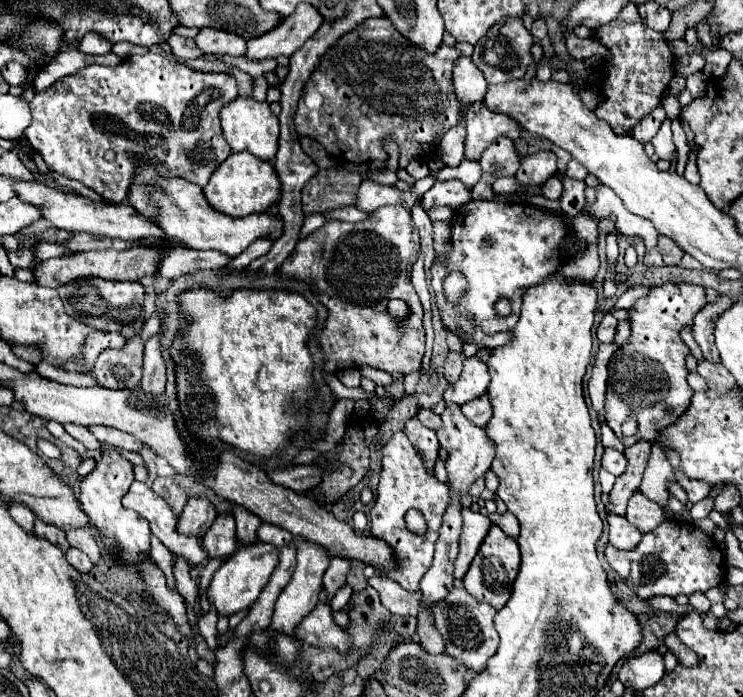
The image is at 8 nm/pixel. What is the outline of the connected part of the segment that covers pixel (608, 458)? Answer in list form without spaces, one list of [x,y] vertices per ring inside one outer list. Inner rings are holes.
[[[605,448],[601,466],[603,466],[605,470],[609,470],[613,476],[621,476],[621,472],[625,472],[625,468],[627,468],[625,454],[619,452],[619,450],[615,450],[615,448]]]

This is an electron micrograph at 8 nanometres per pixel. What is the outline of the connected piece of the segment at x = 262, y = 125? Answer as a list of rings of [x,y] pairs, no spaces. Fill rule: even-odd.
[[[239,98],[227,104],[221,110],[221,128],[225,134],[225,140],[229,142],[233,152],[251,152],[253,156],[261,160],[273,160],[277,154],[277,142],[279,142],[279,118],[273,116],[267,102],[257,102],[253,98]]]

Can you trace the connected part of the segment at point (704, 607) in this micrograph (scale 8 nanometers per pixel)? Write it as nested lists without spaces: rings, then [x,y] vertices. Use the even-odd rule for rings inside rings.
[[[695,592],[695,594],[691,594],[689,596],[689,604],[693,606],[693,610],[697,610],[697,612],[701,612],[701,614],[707,614],[709,612],[709,606],[711,606],[711,602],[705,598],[705,594],[701,594],[701,592]]]

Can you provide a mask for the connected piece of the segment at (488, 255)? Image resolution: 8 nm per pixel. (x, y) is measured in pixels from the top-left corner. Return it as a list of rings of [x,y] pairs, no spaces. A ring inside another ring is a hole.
[[[469,200],[459,206],[451,218],[453,246],[445,262],[431,266],[431,286],[435,290],[437,308],[445,326],[453,334],[473,334],[475,326],[481,326],[485,334],[511,332],[519,320],[521,296],[527,286],[537,284],[545,276],[555,274],[567,260],[567,252],[561,248],[565,238],[565,220],[555,214],[529,204],[529,202],[499,202],[499,200]],[[451,272],[461,272],[467,278],[467,296],[461,300],[461,310],[447,300],[443,280]],[[499,298],[511,302],[511,314],[499,316],[495,304]]]

